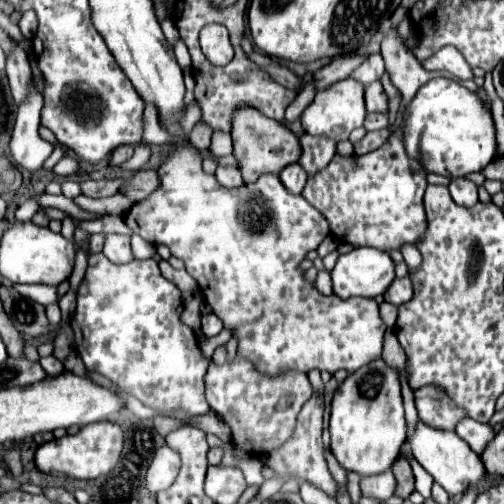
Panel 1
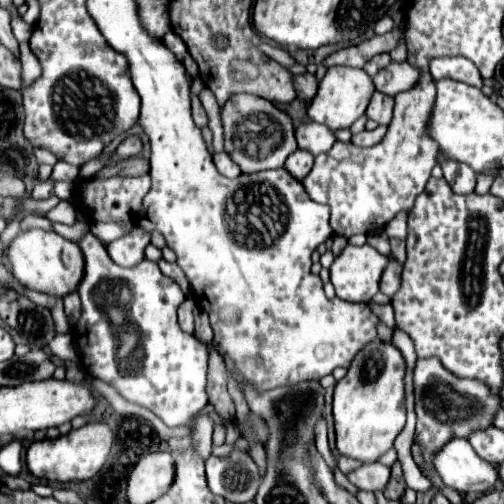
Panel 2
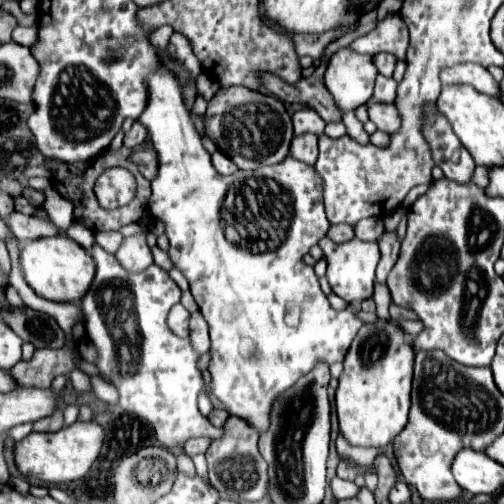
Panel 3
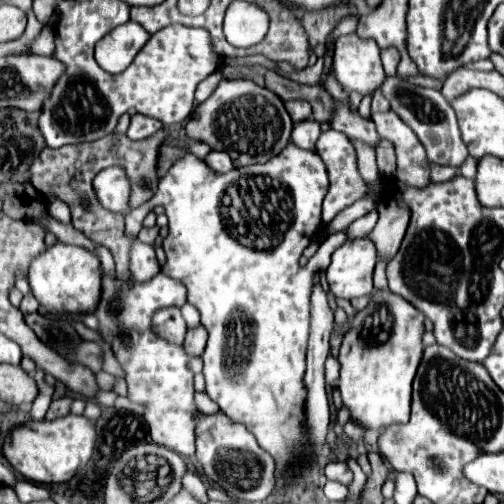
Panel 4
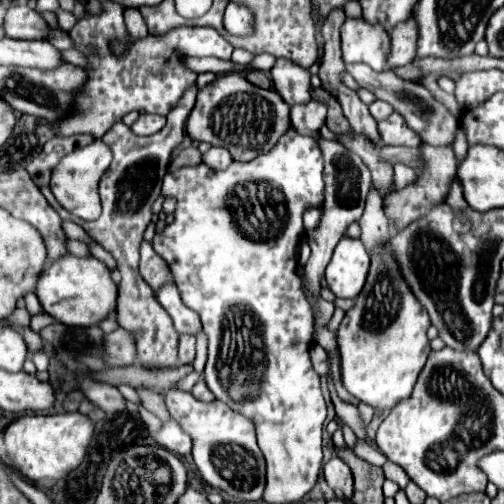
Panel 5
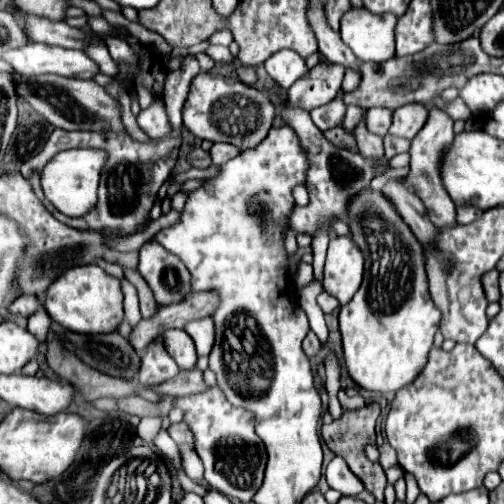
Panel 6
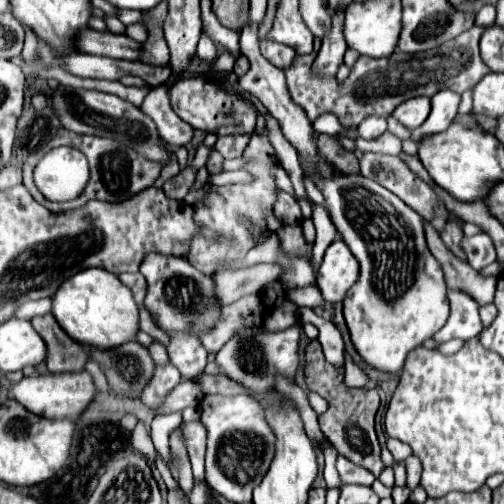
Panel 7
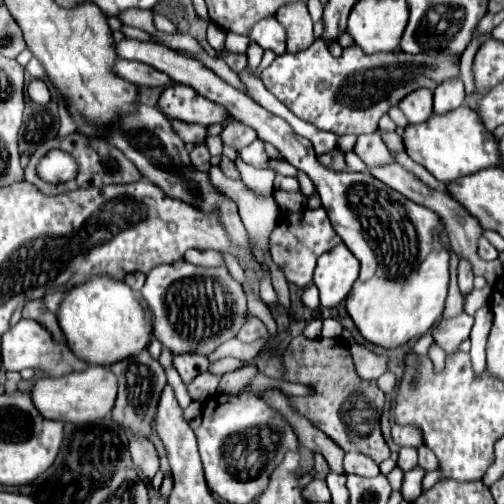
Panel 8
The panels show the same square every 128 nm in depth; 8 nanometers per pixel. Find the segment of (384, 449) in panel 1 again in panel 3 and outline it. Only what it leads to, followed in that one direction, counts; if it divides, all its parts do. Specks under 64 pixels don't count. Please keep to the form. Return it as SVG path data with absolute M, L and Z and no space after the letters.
M378 320L376 324L364 324L358 332L356 340L352 342L348 356L344 358L344 372L340 376L340 384L336 388L336 412L340 422L342 436L352 446L372 446L382 448L392 444L400 430L404 430L408 422L410 410L410 386L412 386L412 366L414 366L414 350L402 336L402 330L396 322Z

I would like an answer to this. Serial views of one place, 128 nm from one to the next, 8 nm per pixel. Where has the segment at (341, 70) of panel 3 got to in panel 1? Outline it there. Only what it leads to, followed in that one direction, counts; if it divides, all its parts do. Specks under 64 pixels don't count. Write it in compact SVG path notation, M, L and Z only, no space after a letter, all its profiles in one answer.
M346 78L342 82L332 84L332 88L318 92L314 102L304 110L302 114L302 128L310 136L326 136L334 142L348 140L350 132L360 128L366 118L366 108L364 108L364 86L352 78Z

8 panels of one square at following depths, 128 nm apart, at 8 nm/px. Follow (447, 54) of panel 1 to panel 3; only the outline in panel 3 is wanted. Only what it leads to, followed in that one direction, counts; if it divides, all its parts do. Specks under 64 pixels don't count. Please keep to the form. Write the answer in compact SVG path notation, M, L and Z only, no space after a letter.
M474 62L442 68L440 80L442 80L442 84L470 84L476 90L480 90L482 94L500 96L498 82L494 82L494 78L488 74L488 70L484 66L474 64Z

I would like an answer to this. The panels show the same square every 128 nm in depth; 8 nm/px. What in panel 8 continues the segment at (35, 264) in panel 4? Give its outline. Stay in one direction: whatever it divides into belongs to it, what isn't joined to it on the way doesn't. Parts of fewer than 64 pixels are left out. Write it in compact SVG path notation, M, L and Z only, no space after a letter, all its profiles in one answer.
M94 276L84 284L72 286L64 294L56 316L70 350L88 364L108 366L124 360L144 350L152 334L150 312L142 302L140 292L132 290L122 280L112 280L112 276Z

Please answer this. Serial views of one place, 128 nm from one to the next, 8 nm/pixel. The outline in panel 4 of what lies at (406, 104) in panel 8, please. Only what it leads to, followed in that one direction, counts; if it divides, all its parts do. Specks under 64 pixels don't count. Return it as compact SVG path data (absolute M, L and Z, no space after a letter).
M392 110L372 114L372 122L376 124L380 138L386 138L396 146L396 156L398 156L396 178L410 186L418 186L418 188L428 186L430 162L416 134Z

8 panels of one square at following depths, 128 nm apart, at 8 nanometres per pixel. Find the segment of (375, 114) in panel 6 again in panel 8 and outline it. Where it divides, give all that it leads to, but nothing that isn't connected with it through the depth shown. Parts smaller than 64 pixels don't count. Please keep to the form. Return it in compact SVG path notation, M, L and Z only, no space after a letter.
M372 132L372 134L364 134L358 136L358 142L354 146L354 152L366 162L368 168L372 166L382 166L382 164L390 164L392 156L380 136L380 132Z

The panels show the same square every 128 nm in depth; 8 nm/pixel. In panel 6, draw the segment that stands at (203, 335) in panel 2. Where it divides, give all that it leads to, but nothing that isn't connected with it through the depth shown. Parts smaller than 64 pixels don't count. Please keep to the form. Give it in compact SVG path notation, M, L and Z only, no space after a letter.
M182 330L164 332L164 344L168 354L176 360L182 370L192 370L196 366L196 348L192 338Z

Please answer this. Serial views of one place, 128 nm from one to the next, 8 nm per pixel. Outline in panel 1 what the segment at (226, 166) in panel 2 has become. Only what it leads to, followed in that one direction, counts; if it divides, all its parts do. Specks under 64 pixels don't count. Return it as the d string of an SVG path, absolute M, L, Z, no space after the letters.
M226 166L216 168L216 180L226 188L238 188L244 184L238 168L226 168Z

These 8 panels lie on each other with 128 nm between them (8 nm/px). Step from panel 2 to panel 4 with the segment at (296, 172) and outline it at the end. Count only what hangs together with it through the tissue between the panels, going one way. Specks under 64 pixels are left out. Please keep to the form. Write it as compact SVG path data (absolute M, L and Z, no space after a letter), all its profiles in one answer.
M306 120L306 122L294 124L292 144L304 150L314 150L318 136L320 136L320 124L316 120Z

